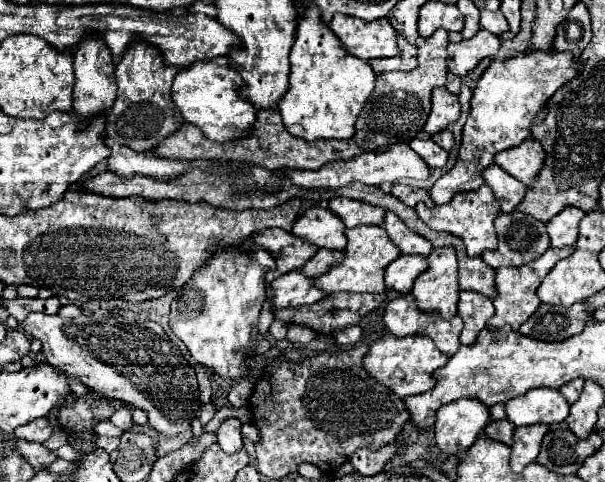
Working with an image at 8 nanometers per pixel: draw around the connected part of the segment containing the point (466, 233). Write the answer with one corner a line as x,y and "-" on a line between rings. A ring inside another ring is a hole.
482,185
476,191
468,191
468,193
458,193
452,197
450,203
446,205
436,205
432,209
428,209
424,203
416,205
418,217
434,231
446,231
452,233
460,239
464,239
466,251
470,257
480,257
486,249
496,249
498,247
498,237
496,237
496,229
494,229
494,219
500,213
500,205
492,193
492,189
488,185

